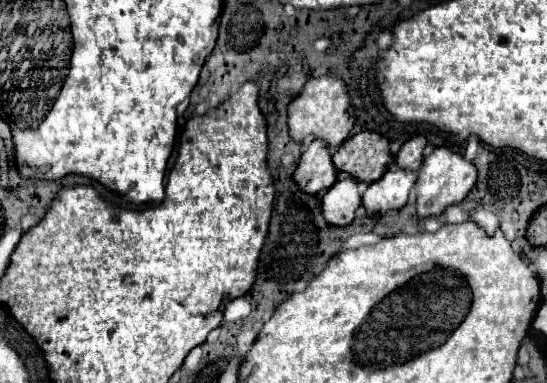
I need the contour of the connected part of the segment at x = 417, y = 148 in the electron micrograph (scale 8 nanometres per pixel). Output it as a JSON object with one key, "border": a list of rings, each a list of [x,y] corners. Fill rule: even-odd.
{"border":[[[418,134],[414,138],[410,138],[402,150],[396,154],[396,162],[402,166],[402,168],[410,168],[410,170],[418,170],[422,166],[422,160],[424,160],[424,148],[426,148],[428,140],[426,136]]]}

